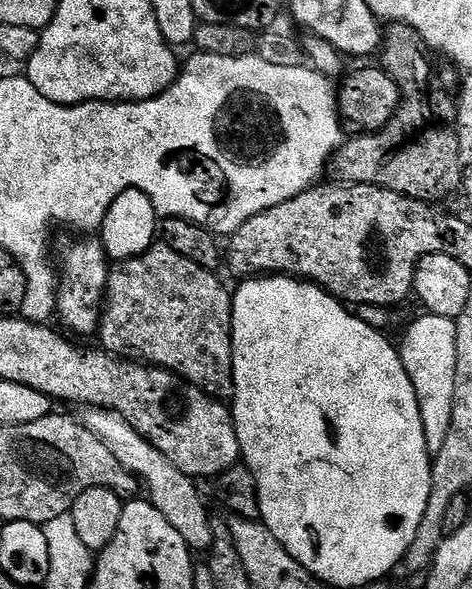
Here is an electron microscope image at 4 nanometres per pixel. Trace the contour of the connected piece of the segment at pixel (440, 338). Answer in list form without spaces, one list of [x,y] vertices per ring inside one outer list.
[[[429,313],[422,316],[406,331],[400,342],[402,364],[412,381],[412,389],[416,389],[416,397],[420,405],[420,417],[424,421],[424,441],[431,456],[440,453],[444,441],[448,437],[448,425],[452,425],[452,401],[456,397],[456,322],[448,317],[436,317]]]

